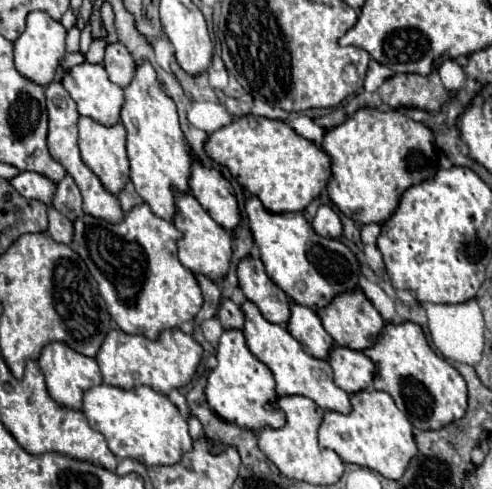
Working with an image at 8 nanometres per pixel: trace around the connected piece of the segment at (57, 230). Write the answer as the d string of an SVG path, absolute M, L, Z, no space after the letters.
M48 207L48 221L48 235L58 243L72 245L72 221L52 207Z

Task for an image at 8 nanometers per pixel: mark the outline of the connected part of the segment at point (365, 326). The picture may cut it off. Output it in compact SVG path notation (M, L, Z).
M358 289L352 293L342 293L338 295L328 307L318 311L324 329L332 335L332 339L340 345L340 347L348 347L354 351L364 351L368 347L372 347L372 343L376 343L384 321L380 317L380 313L376 311L376 307L366 299L366 295Z

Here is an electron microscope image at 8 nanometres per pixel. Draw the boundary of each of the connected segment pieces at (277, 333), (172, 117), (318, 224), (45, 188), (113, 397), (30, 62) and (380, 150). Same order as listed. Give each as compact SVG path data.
M246 301L242 305L242 311L246 315L246 325L244 325L244 337L248 343L248 349L254 353L256 359L260 359L274 375L276 379L276 393L278 397L286 395L304 395L312 399L316 405L320 405L326 411L338 411L338 413L348 413L350 407L350 395L336 387L332 379L332 367L328 367L328 361L324 359L314 359L312 355L304 353L300 343L290 335L290 331L284 325L274 325L262 317L256 305Z
M148 61L136 69L134 81L124 89L124 95L122 125L128 133L126 151L130 161L130 179L136 193L150 205L152 213L164 221L172 221L176 213L176 193L190 193L188 179L192 169L192 157L184 143L176 105L162 91L162 85Z
M322 205L312 221L312 229L320 235L320 237L340 237L342 235L342 223L340 223L340 217L338 213L328 207L328 205Z
M22 171L20 175L12 177L10 183L26 199L38 199L42 203L50 203L54 197L54 191L56 191L56 183L52 183L50 179L46 179L38 173L32 173L32 171Z
M96 385L84 393L84 417L90 427L100 431L110 451L118 459L136 459L142 465L176 465L184 453L192 449L192 437L188 435L188 423L180 415L178 407L150 387L118 389L112 385Z
M34 11L26 19L26 31L14 43L14 63L22 77L36 85L50 85L54 81L60 61L66 57L66 29L54 21L48 13Z
M358 109L352 117L348 117L342 125L326 131L322 141L322 151L328 153L332 165L330 165L330 179L326 185L330 201L354 223L366 225L366 223L384 223L398 207L400 195L426 179L432 179L432 175L438 171L438 157L434 149L434 135L432 131L418 121L408 119L404 113L390 109L386 113L380 113L378 109Z

